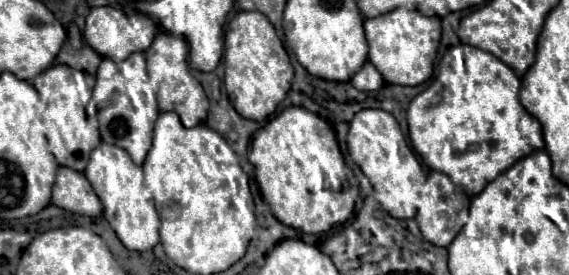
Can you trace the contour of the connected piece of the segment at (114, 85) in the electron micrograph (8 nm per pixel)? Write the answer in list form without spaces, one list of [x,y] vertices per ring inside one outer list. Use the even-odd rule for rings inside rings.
[[[136,52],[128,60],[119,63],[112,62],[110,58],[104,58],[102,64],[98,66],[98,74],[87,73],[87,75],[93,85],[91,88],[92,100],[98,106],[100,136],[102,136],[102,140],[106,144],[122,146],[130,154],[134,164],[142,164],[146,154],[148,154],[148,150],[150,150],[150,146],[152,146],[152,128],[154,128],[154,122],[156,122],[156,118],[162,112],[158,108],[158,96],[154,94],[154,91],[156,93],[156,86],[152,86],[150,76],[146,72],[144,53]],[[132,118],[134,118],[134,124],[132,124]]]

